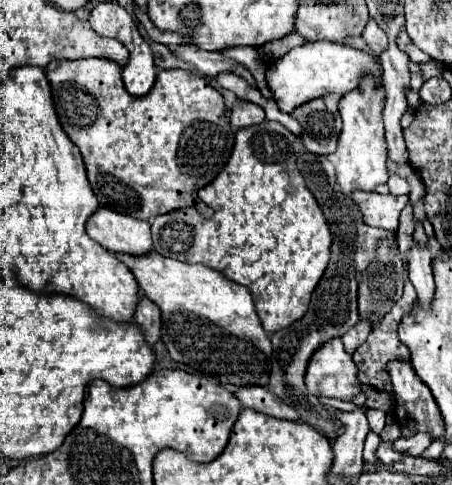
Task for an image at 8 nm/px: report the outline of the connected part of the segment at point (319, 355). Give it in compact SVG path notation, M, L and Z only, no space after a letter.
M333 339L329 345L323 345L309 361L307 367L307 375L305 375L305 385L309 389L309 393L317 395L317 397L335 397L341 401L353 401L359 393L359 379L357 379L357 365L353 363L351 355L343 349L341 339Z

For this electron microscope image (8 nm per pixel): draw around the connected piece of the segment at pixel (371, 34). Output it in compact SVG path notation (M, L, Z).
M369 19L369 23L367 23L367 27L365 27L365 31L363 31L361 37L365 39L365 43L367 43L375 53L381 53L381 49L387 47L385 31L383 31L373 19Z

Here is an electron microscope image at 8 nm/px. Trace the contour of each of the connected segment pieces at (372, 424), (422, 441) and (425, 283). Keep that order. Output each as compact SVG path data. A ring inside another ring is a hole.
M367 409L367 421L369 421L369 429L377 435L381 435L383 427L385 427L385 413L377 411L377 409Z
M417 433L413 437L399 437L397 441L393 441L393 449L397 453L405 453L405 455L421 455L427 447L431 445L431 437L427 433Z
M413 245L409 255L409 279L413 281L413 287L417 291L419 305L423 309L431 307L433 295L435 295L435 281L433 281L433 269L431 269L431 255L427 249Z

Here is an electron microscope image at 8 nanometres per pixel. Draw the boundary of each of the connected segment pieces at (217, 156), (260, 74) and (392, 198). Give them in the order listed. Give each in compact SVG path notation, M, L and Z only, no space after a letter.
M55 59L45 67L59 121L83 155L99 205L143 221L179 207L195 207L211 217L213 209L197 197L197 191L223 171L235 145L235 129L227 119L223 95L199 73L163 69L147 95L133 97L123 87L121 69L119 63L109 59Z
M238 46L219 51L223 56L234 59L244 65L254 76L257 82L257 88L262 96L270 99L272 94L265 81L265 63L261 59L257 48L250 46Z
M357 191L353 193L353 201L359 205L367 225L395 231L399 227L399 215L409 203L409 195L379 195Z

